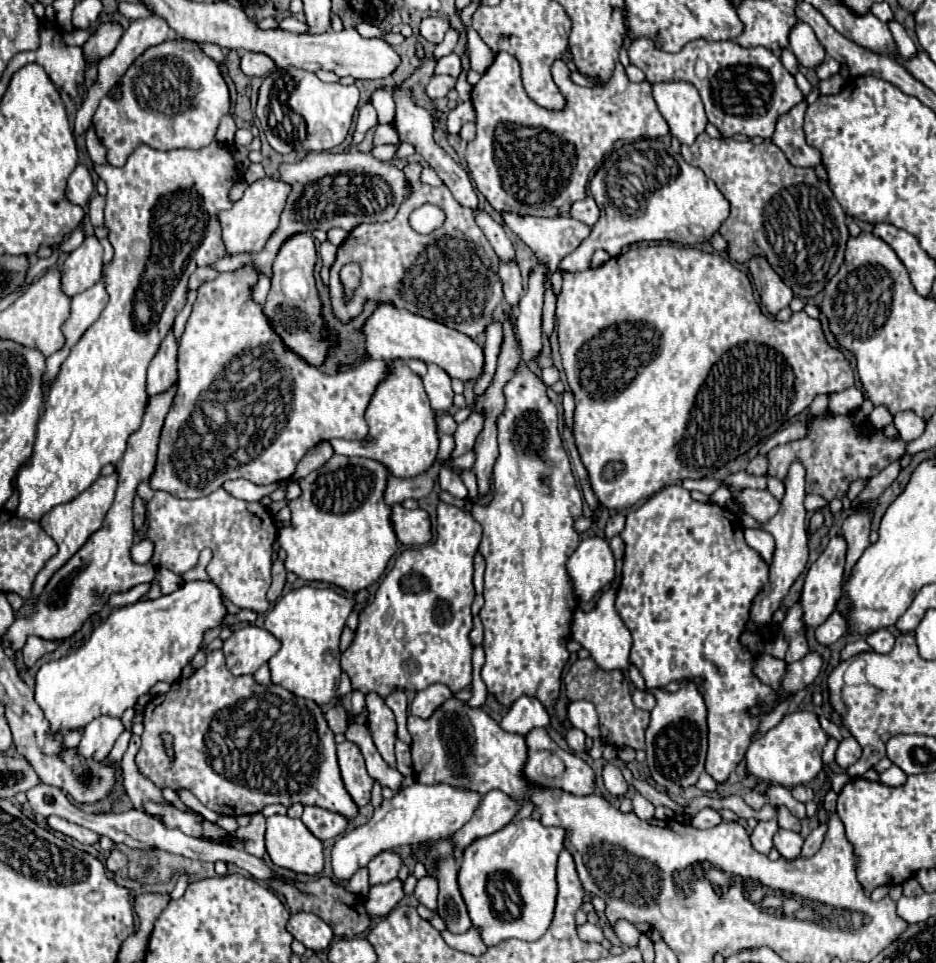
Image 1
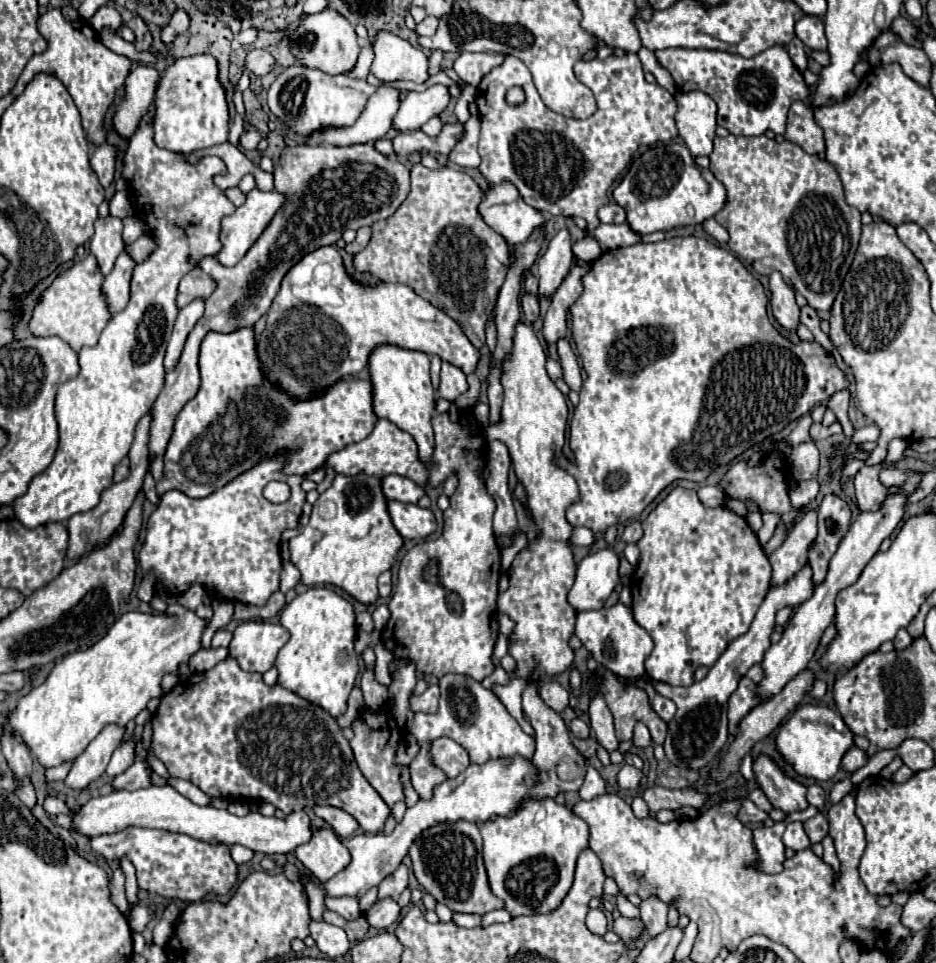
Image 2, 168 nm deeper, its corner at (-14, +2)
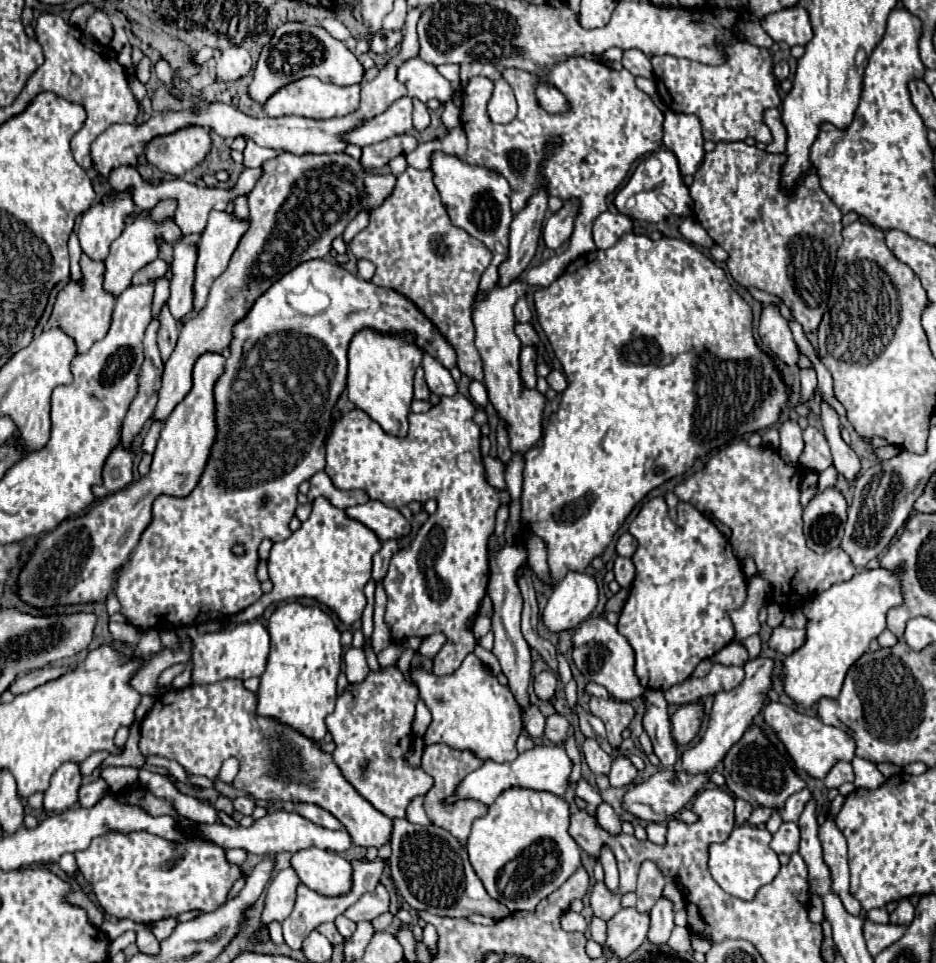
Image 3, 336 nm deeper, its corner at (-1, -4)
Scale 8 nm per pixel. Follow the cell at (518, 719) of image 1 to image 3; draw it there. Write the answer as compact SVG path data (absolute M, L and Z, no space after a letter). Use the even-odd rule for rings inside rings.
M542 671L540 675L534 677L534 691L540 699L546 699L550 701L554 697L554 691L556 691L556 685L558 685L558 677L556 673L552 671Z

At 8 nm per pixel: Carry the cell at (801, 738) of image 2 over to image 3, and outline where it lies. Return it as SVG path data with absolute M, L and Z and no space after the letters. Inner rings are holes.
M770 701L770 703L764 705L764 719L778 733L780 741L786 745L788 753L796 761L796 767L804 769L812 777L824 779L826 773L838 761L848 761L850 763L854 759L856 743L854 743L854 739L852 739L852 735L848 731L836 729L836 727L828 727L820 719L802 715L802 713L790 709L790 707L786 707L786 705L778 703L778 701Z

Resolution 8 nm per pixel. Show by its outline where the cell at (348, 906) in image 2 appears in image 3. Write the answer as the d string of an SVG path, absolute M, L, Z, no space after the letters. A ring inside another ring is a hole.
M338 915L338 919L336 919L334 923L336 923L336 927L338 927L338 931L342 933L342 937L344 937L344 939L352 937L352 933L356 931L356 923L354 923L354 921L350 921L350 919L346 919L344 915Z

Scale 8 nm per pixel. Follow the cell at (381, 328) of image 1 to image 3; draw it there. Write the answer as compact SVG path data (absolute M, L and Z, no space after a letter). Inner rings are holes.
M312 259L306 261L302 265L298 265L296 269L292 269L290 273L286 273L282 279L278 279L268 291L264 291L254 305L250 307L250 311L246 313L246 317L242 321L238 321L232 329L232 343L230 343L230 357L226 359L224 365L224 373L222 377L216 381L214 385L214 405L216 405L216 441L212 445L208 463L200 475L200 481L196 485L196 489L186 495L186 497L172 497L172 495L160 495L154 501L154 517L152 523L148 525L148 529L142 533L140 543L136 547L136 551L130 557L130 563L120 571L118 577L118 585L116 585L116 597L122 605L120 613L124 615L126 623L130 623L134 629L140 631L148 631L148 629L180 629L180 627L198 627L202 623L208 621L222 621L230 615L240 613L242 609L246 609L248 605L252 605L256 599L262 597L262 589L260 589L260 581L256 579L256 565L258 565L258 545L262 539L270 539L270 541L284 541L292 535L288 523L294 517L296 511L296 493L298 493L298 485L302 481L308 481L314 473L322 471L326 461L324 461L324 451L326 451L326 437L330 433L330 427L334 423L334 407L346 387L346 369L348 369L348 345L350 339L354 337L356 331L360 329L376 329L376 331L384 331L384 333L398 333L398 331L414 331L416 333L416 341L422 347L422 351L430 353L430 355L438 355L438 359L442 359L442 363L446 363L446 369L452 369L456 365L456 353L450 347L450 343L446 343L446 339L442 339L440 331L404 297L398 295L396 291L390 291L386 287L378 287L374 283L366 283L362 279L358 279L356 275L352 275L350 271L342 269L340 265L334 265L326 259ZM242 543L246 545L246 555L236 557L232 553L232 545Z

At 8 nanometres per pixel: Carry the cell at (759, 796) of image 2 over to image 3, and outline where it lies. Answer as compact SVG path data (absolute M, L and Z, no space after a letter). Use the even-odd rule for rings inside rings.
M736 799L736 809L734 809L734 817L736 817L736 825L744 825L748 821L752 813L752 805L744 799Z

